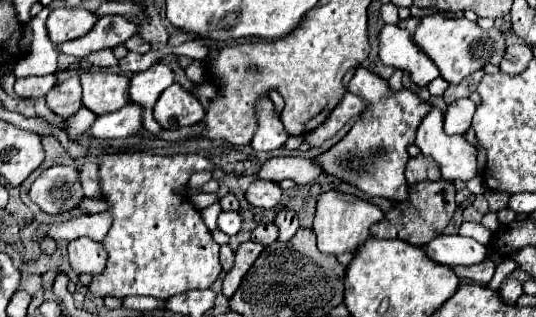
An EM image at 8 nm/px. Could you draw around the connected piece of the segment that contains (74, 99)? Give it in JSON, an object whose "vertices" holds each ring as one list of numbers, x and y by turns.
{"vertices":[[71,76,69,80,53,86,49,90,47,98,47,106,61,118,67,118,71,114,75,114,81,106,81,82,79,76]]}

